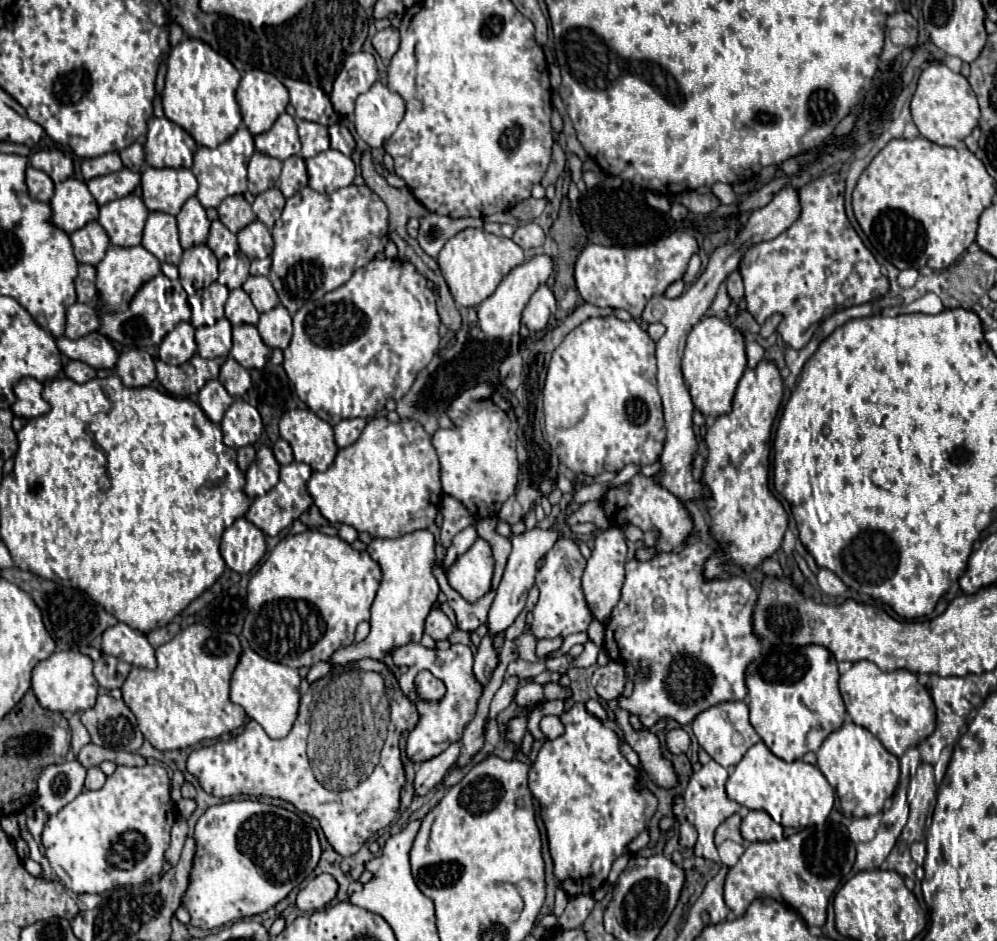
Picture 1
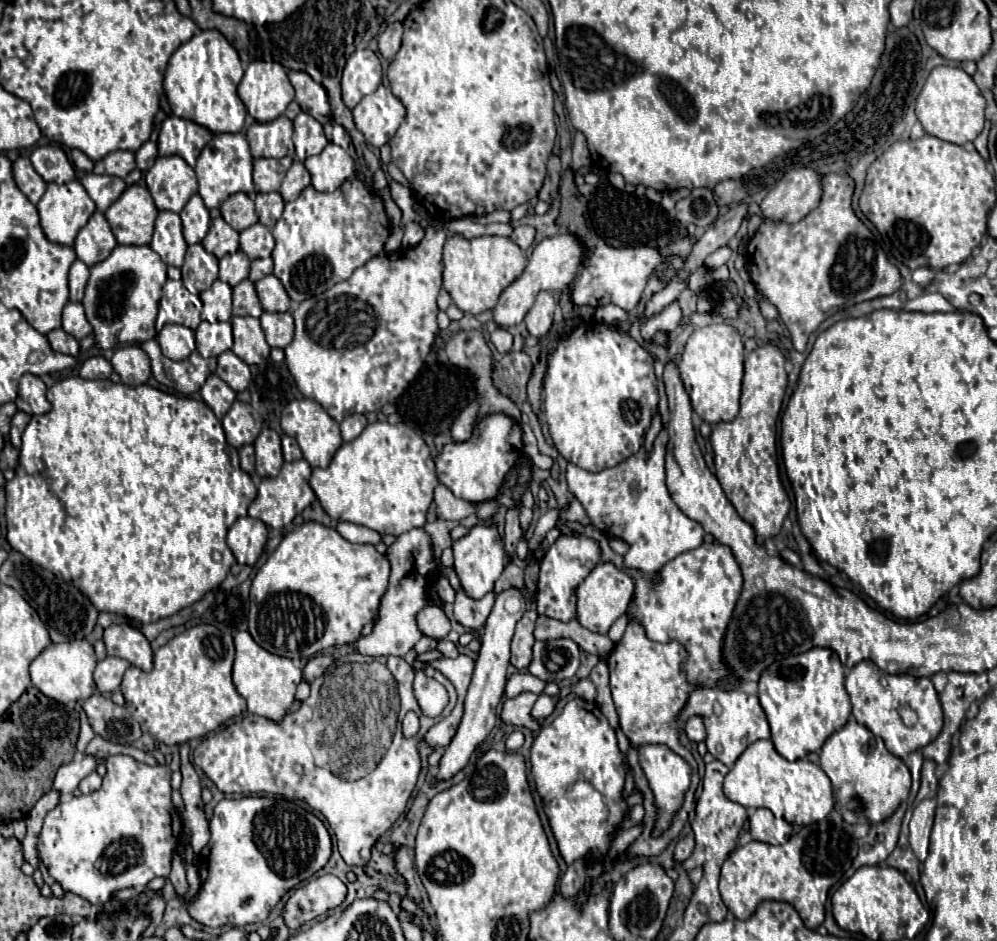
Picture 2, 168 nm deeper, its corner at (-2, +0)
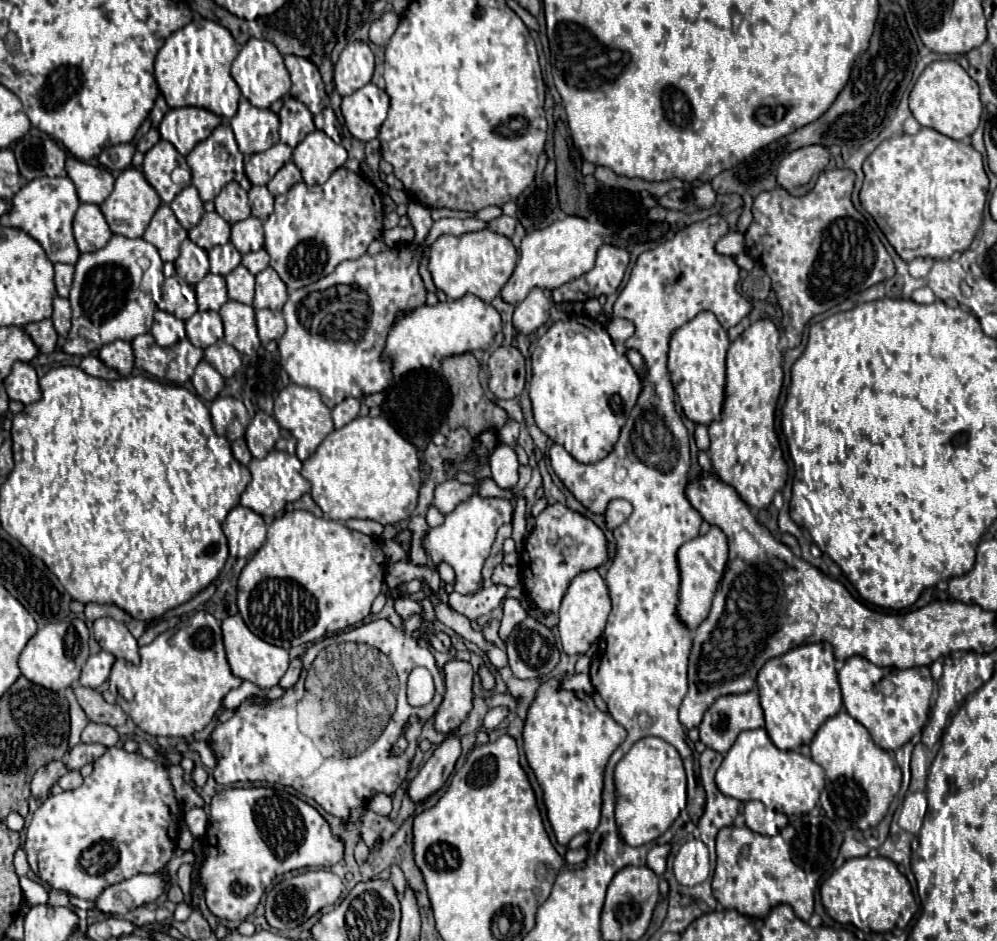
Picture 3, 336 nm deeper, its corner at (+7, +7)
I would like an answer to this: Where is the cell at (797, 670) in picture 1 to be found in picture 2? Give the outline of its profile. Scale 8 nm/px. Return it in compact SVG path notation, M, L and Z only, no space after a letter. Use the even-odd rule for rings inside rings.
M814 647L806 653L772 663L760 677L760 705L772 729L776 751L788 761L804 759L812 751L820 751L824 741L846 725L852 705L844 686L845 667L832 649Z

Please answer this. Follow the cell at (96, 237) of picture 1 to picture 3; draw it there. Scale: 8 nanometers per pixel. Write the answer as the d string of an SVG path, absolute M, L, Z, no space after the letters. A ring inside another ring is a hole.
M97 204L79 206L73 220L73 232L75 232L75 242L79 252L95 252L103 248L113 236Z

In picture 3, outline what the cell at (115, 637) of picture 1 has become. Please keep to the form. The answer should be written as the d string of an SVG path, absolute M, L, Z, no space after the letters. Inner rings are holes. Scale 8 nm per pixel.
M99 618L93 624L93 636L105 652L111 652L115 658L139 664L137 640L125 624L115 622L113 618Z

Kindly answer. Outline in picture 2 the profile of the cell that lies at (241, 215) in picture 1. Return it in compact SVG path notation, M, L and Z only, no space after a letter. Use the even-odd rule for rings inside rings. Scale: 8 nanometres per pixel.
M246 193L230 195L230 197L222 203L220 211L222 211L224 221L226 221L232 229L236 229L238 233L244 231L244 229L248 229L250 225L258 223L258 215L256 215L256 211L254 211L254 201L252 201Z

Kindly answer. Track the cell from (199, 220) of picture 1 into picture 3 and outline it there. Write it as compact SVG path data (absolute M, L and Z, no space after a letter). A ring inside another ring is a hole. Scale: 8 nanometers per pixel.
M187 186L183 188L175 200L171 202L171 210L173 214L177 216L179 224L185 228L185 230L191 230L193 226L197 226L205 214L203 210L203 202L197 194L197 188L195 186Z

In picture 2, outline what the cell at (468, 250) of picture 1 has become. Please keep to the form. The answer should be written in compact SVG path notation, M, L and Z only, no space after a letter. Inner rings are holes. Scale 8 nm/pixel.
M450 235L444 243L444 289L450 293L454 305L464 313L478 315L494 309L500 293L522 275L526 257L522 249L508 237L476 237L464 239L462 235Z

